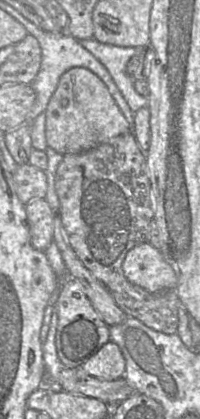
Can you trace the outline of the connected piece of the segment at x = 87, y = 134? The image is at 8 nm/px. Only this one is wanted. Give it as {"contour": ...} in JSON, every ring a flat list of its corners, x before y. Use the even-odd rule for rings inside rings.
{"contour":[[73,67,62,74,45,114,47,145,63,156,91,150,131,131,104,82,85,67]]}

